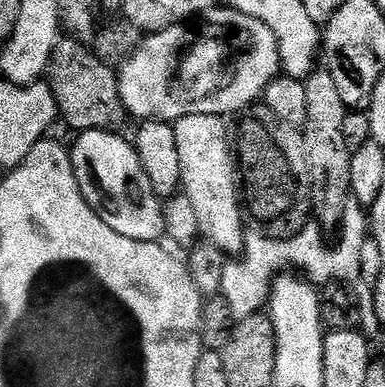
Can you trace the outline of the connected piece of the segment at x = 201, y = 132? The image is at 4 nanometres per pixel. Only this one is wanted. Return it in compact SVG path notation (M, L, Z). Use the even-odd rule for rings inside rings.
M195 115L176 120L174 126L178 137L178 158L182 161L182 191L194 204L200 234L207 242L218 245L225 255L236 257L244 250L246 215L242 210L242 191L238 186L238 168L232 153L230 131L227 126L224 128L224 123L225 120L219 115Z

